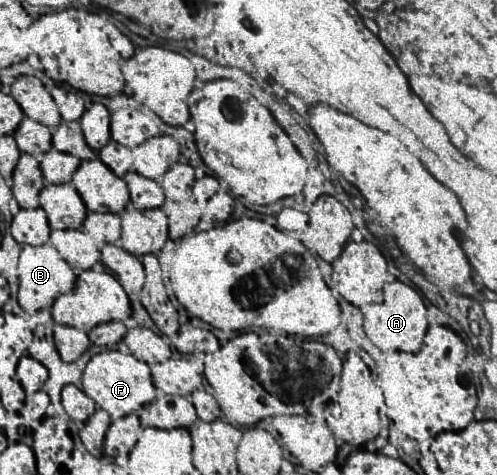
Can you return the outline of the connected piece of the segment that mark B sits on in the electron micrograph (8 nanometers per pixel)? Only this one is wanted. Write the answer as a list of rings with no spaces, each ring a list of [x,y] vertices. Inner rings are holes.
[[[24,244],[20,260],[18,260],[18,276],[20,276],[18,302],[30,314],[34,314],[42,308],[50,308],[52,302],[60,294],[72,292],[72,288],[76,284],[74,270],[68,266],[68,262],[64,262],[64,258],[60,258],[58,250],[52,244],[42,244],[42,246]]]

